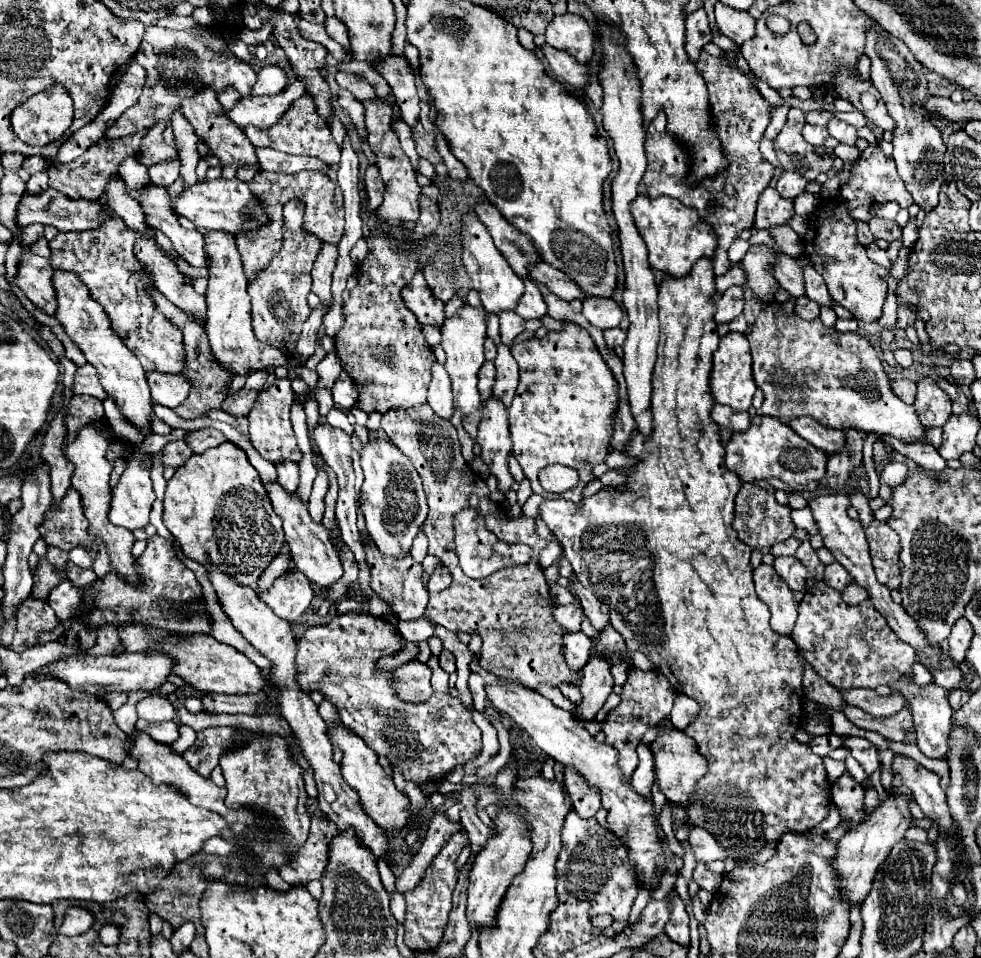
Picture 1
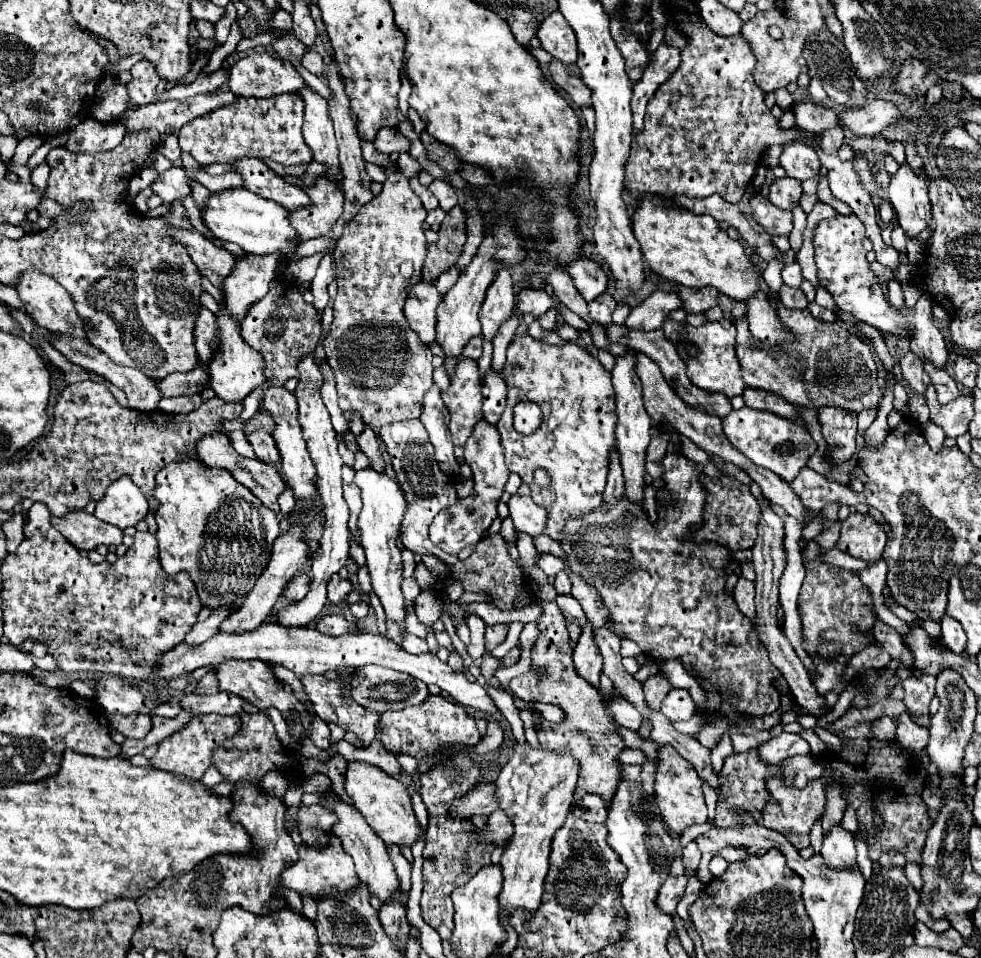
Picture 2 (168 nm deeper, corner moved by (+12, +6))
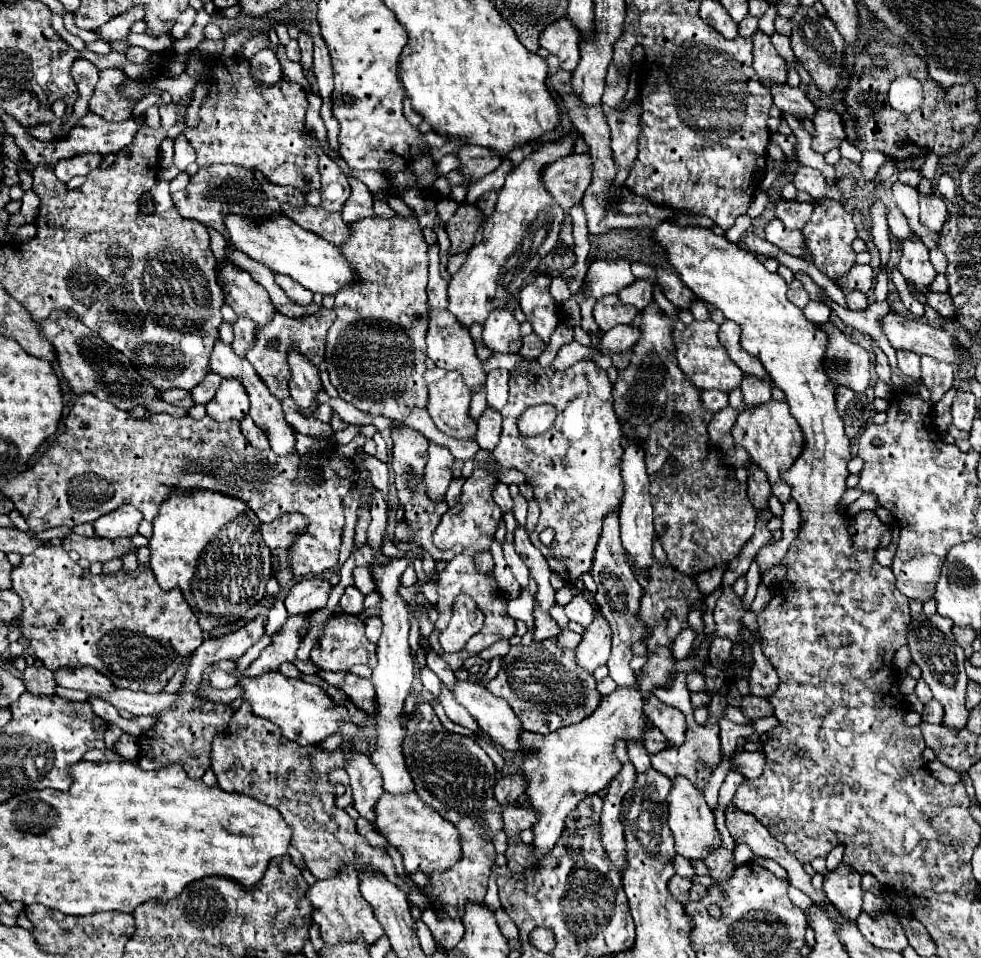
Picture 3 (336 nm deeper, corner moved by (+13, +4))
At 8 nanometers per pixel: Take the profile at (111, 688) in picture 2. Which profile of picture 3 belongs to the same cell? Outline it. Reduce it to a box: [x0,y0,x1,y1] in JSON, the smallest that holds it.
[53,666,115,694]

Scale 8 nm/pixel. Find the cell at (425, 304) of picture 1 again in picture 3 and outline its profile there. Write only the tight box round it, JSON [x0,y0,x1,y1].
[427,310,485,392]

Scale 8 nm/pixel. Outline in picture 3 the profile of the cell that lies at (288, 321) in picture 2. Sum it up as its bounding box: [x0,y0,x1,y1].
[247,308,335,400]

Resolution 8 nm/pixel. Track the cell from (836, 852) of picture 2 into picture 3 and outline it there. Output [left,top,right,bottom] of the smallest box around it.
[823,864,863,920]

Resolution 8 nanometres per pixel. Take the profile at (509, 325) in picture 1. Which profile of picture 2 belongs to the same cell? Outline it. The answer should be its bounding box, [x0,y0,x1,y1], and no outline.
[492,314,518,370]

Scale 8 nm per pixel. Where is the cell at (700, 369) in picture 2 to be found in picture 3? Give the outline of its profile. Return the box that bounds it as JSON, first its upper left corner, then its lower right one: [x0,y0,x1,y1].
[673,320,743,392]

